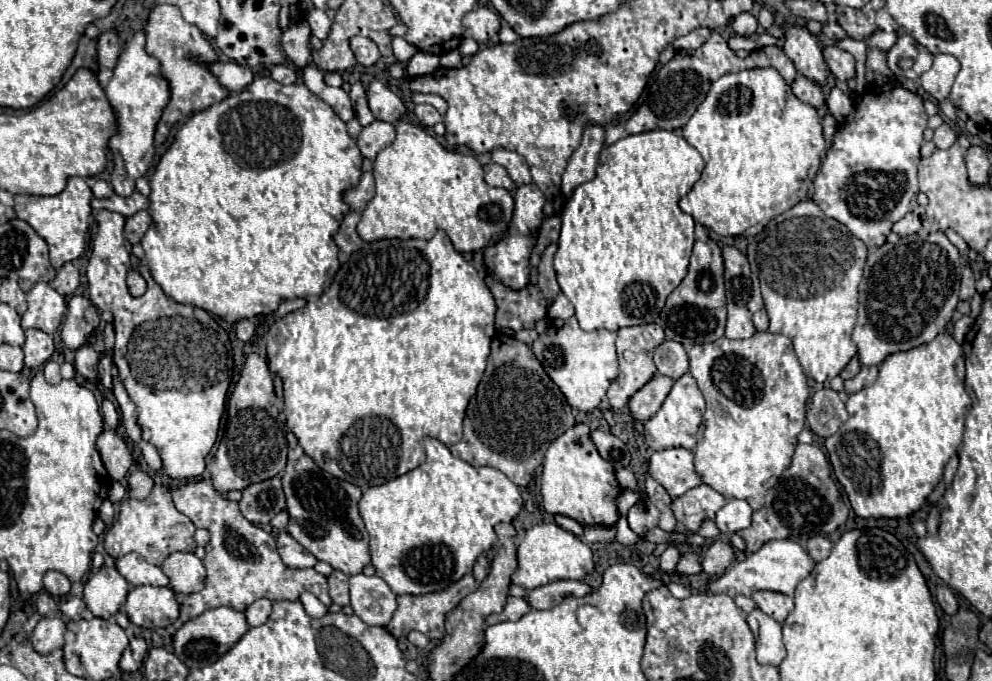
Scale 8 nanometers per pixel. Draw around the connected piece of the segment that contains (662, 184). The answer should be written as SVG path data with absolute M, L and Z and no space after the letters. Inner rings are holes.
M655 129L655 131L645 131L645 133L639 133L639 135L627 135L623 139L619 139L617 143L609 145L609 147L603 147L601 155L599 155L599 167L597 167L597 175L595 179L579 185L565 211L563 211L563 225L561 225L561 237L559 237L559 247L557 247L557 253L554 256L554 269L557 274L557 281L559 281L559 287L561 291L565 293L565 297L573 303L575 307L575 317L579 321L579 325L585 329L585 331L595 331L595 329L609 329L609 331L617 331L621 327L629 327L629 325L647 325L647 323L653 323L663 305L665 305L665 299L667 295L681 283L681 279L687 275L687 267L689 267L689 255L691 255L691 249L693 249L693 217L683 213L679 209L679 199L681 199L681 193L689 191L687 187L691 187L699 177L701 177L701 171L705 167L705 161L703 157L699 155L699 151L695 147L691 147L687 141L675 131L668 131L663 129Z

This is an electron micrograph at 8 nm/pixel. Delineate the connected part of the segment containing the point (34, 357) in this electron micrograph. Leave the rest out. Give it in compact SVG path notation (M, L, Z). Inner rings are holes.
M27 329L25 331L25 345L23 345L23 351L25 351L25 367L29 369L35 369L35 367L41 367L49 361L49 357L53 355L53 337L39 331L39 329Z

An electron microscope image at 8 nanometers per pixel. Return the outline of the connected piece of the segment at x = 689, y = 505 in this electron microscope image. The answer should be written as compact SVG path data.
M699 485L689 489L681 499L671 503L671 511L679 523L683 523L689 531L697 531L705 519L713 519L713 515L727 503L727 499L711 489L709 485Z

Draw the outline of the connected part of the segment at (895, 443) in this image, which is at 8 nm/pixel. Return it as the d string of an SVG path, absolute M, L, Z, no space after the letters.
M947 333L937 335L931 343L889 355L879 365L879 377L873 385L851 393L847 399L849 419L825 441L833 473L847 493L855 515L903 519L923 507L929 493L943 479L947 461L957 453L963 437L965 413L971 407L971 397L965 391L965 361L963 349Z

